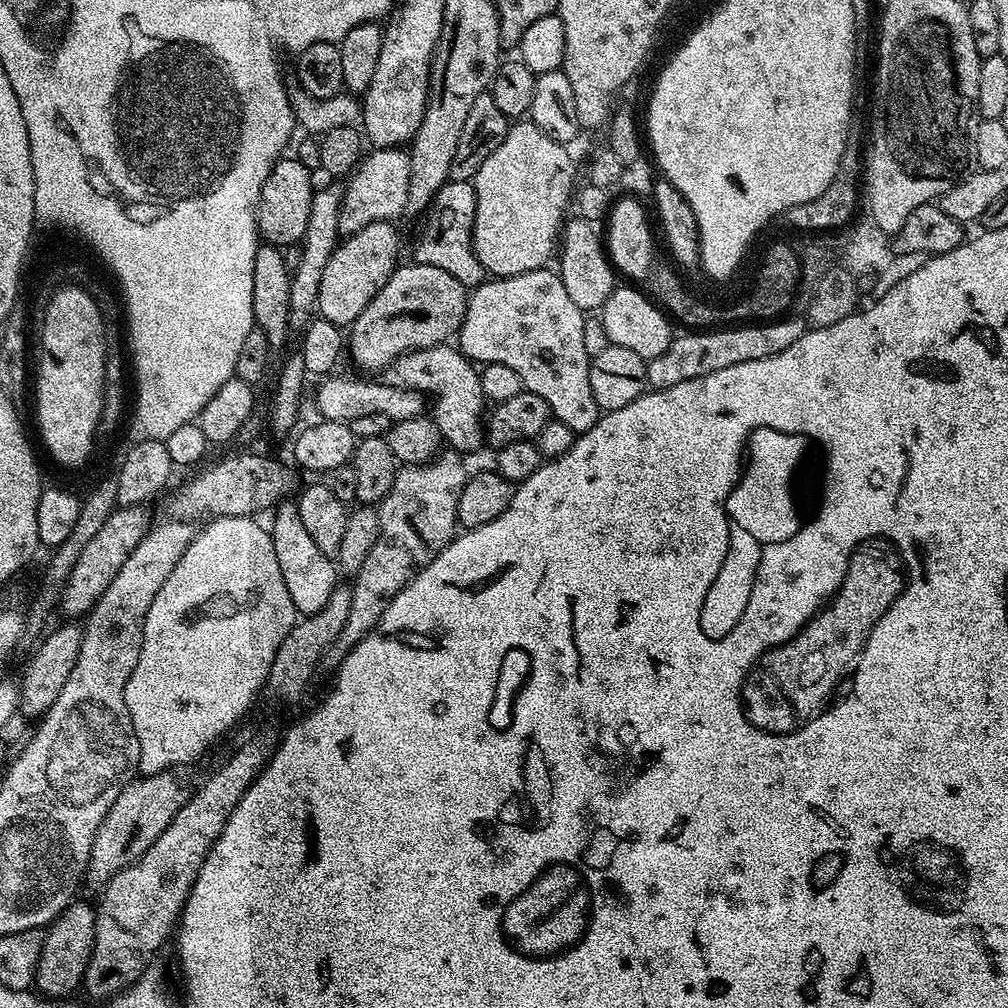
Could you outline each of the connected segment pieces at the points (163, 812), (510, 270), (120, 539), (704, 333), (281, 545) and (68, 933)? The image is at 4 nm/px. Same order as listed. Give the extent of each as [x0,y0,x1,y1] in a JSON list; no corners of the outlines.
[[86,771,189,886],[472,122,576,277],[59,505,152,619],[646,318,806,390],[270,502,338,617],[35,900,95,998]]

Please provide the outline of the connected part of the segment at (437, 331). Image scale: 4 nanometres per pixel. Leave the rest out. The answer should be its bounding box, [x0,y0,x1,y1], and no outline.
[346,262,469,374]

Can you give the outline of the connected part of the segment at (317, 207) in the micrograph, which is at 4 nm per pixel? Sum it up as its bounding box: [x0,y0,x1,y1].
[289,182,344,330]

